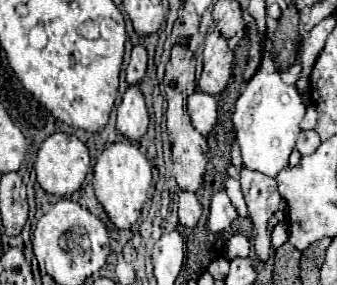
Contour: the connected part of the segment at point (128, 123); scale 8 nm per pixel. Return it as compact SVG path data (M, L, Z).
M136 85L128 87L118 107L118 123L116 123L118 133L128 141L138 143L144 137L148 123L150 123L150 117L140 89Z

